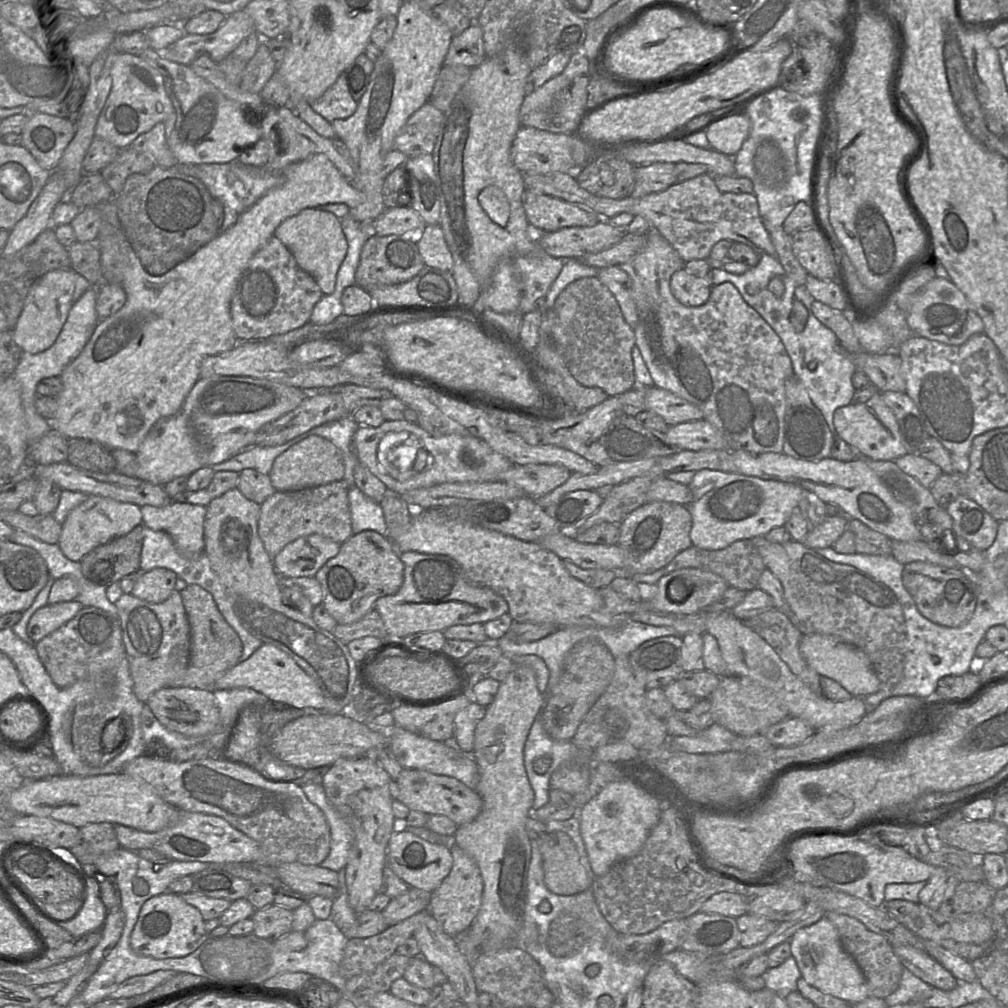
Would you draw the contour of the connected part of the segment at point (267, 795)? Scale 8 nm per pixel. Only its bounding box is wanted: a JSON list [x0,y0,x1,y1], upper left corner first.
[182,777,330,868]

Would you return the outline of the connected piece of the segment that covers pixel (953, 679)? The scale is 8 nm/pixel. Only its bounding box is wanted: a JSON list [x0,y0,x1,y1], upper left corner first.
[936,672,983,702]

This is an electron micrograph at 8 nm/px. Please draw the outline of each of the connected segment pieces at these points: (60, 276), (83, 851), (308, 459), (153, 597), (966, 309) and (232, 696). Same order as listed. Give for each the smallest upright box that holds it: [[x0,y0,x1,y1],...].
[[11,269,75,353],[70,822,121,864],[268,435,344,491],[131,568,178,603],[907,276,984,345],[212,688,288,726]]

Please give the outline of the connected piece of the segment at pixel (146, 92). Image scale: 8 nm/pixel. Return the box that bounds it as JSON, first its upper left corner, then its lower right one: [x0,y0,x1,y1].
[95,54,175,150]

